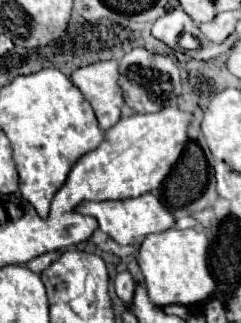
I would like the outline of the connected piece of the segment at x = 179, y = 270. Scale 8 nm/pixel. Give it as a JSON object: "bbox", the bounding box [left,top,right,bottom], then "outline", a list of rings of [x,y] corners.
{"bbox":[139,223,215,307],"outline":[[[199,223],[195,227],[183,229],[167,229],[163,233],[155,233],[155,235],[147,235],[147,239],[141,243],[139,249],[139,267],[143,271],[145,277],[145,287],[149,293],[149,299],[157,305],[157,307],[165,307],[165,305],[195,305],[201,303],[205,299],[209,299],[215,291],[215,279],[209,273],[207,267],[208,248],[211,239],[205,236],[205,227],[199,227]]]}

